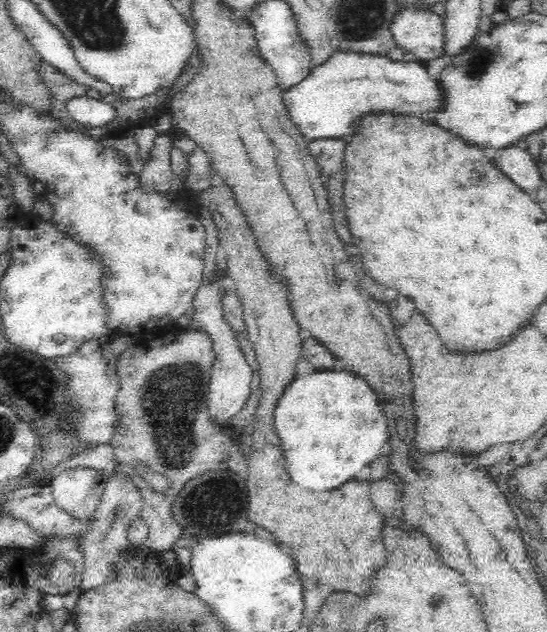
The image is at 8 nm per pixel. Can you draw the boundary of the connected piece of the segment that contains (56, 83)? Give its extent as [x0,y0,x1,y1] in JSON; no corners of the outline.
[38,61,104,123]

